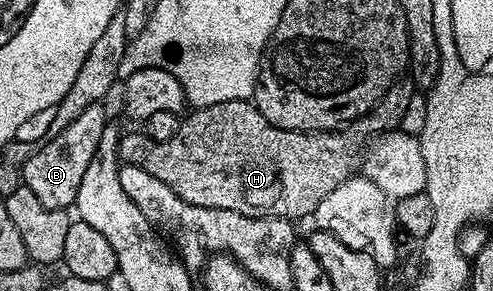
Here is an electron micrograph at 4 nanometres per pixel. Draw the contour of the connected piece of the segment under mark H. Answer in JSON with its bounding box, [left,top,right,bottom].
[118,79,414,223]

